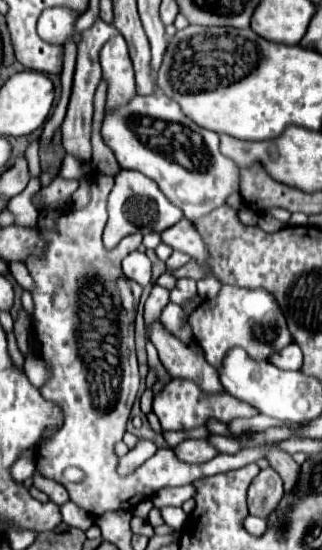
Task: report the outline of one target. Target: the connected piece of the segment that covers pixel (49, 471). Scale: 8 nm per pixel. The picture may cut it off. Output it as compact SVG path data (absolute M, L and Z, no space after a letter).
M96 175L90 183L90 203L82 209L66 209L56 219L56 229L40 229L40 237L44 239L46 247L42 255L30 255L26 259L26 267L30 271L30 277L34 279L34 337L38 343L40 359L50 369L48 381L40 387L40 393L56 401L64 409L64 425L62 429L52 435L50 439L44 439L42 445L36 449L36 469L62 483L70 495L70 501L74 501L78 507L82 507L86 513L100 517L106 511L118 511L118 509L134 509L140 501L150 499L158 489L168 485L188 485L202 477L226 473L232 469L240 469L256 459L262 457L258 449L242 449L236 455L216 455L208 463L180 463L176 459L176 453L172 449L158 449L150 461L142 463L136 471L130 475L120 475L118 469L118 455L114 451L114 445L122 441L122 425L128 423L132 403L138 393L138 361L136 361L136 347L134 347L134 317L138 311L138 301L142 295L142 287L136 281L130 281L120 267L120 261L134 251L142 243L140 233L126 235L118 247L112 251L104 249L102 245L102 231L106 225L106 199L112 189L114 177L112 175Z

